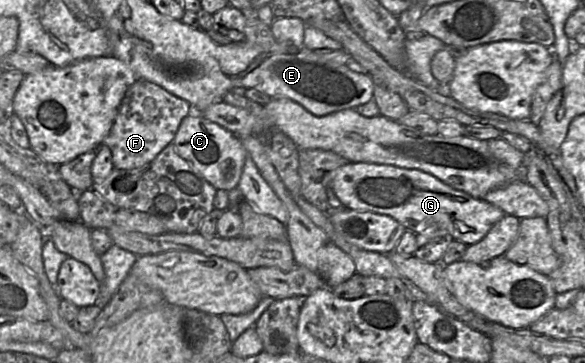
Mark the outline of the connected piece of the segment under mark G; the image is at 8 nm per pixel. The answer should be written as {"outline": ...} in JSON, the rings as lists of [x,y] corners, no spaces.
{"outline":[[[348,162],[337,170],[330,187],[345,208],[391,216],[407,230],[417,234],[425,230],[440,230],[467,246],[482,240],[494,224],[505,215],[499,207],[455,189],[429,173],[419,169],[406,169],[388,164]]]}

